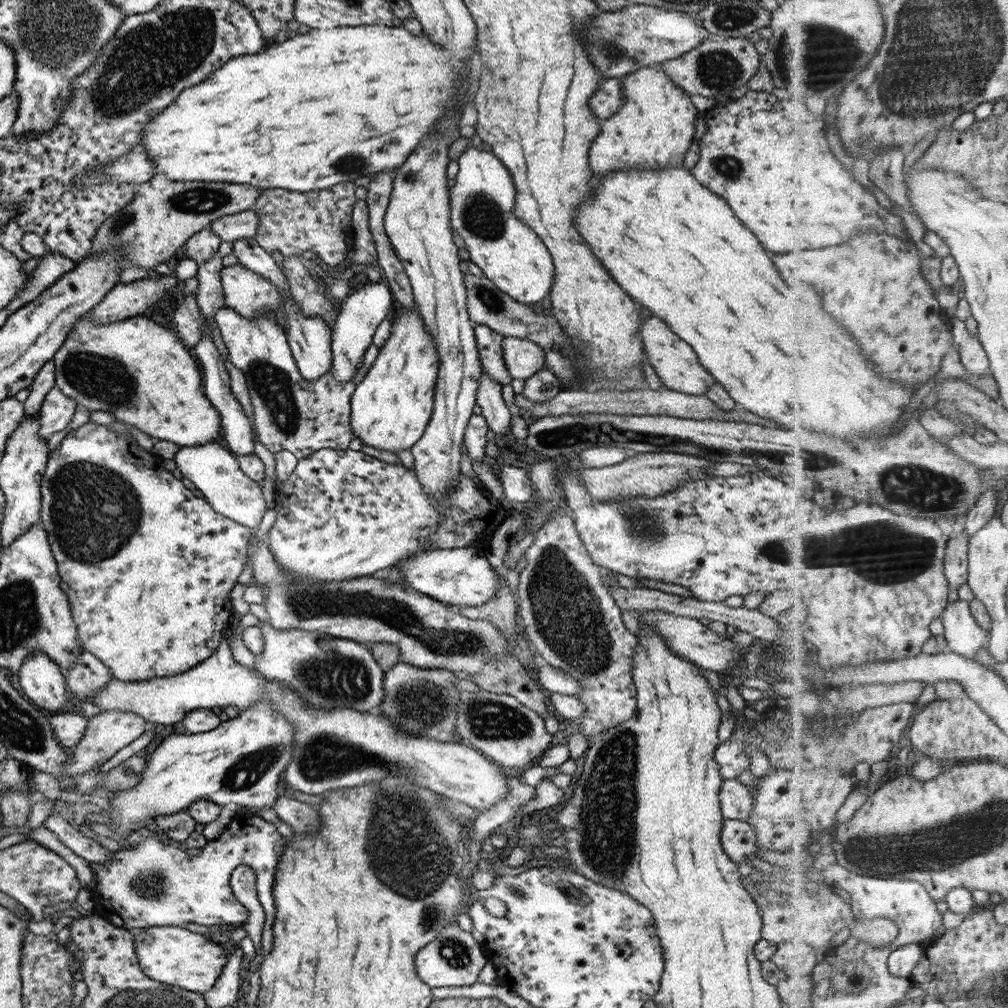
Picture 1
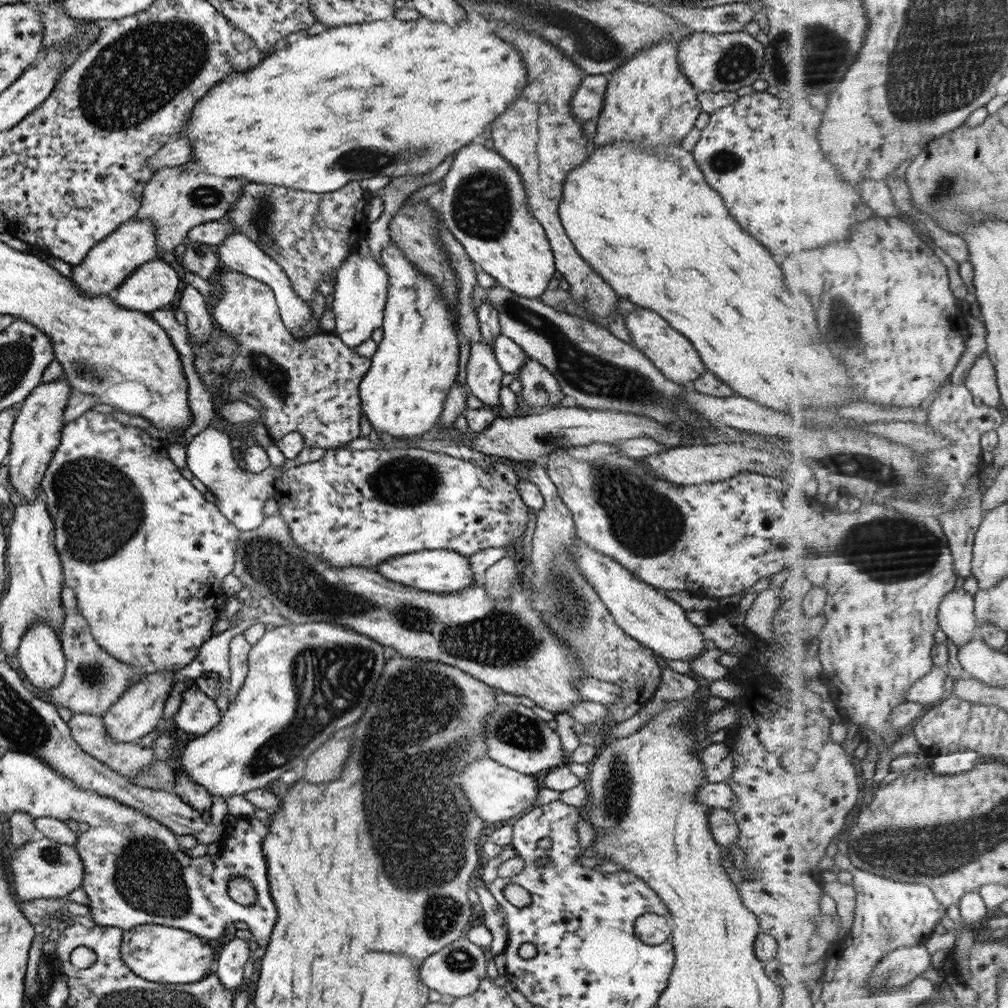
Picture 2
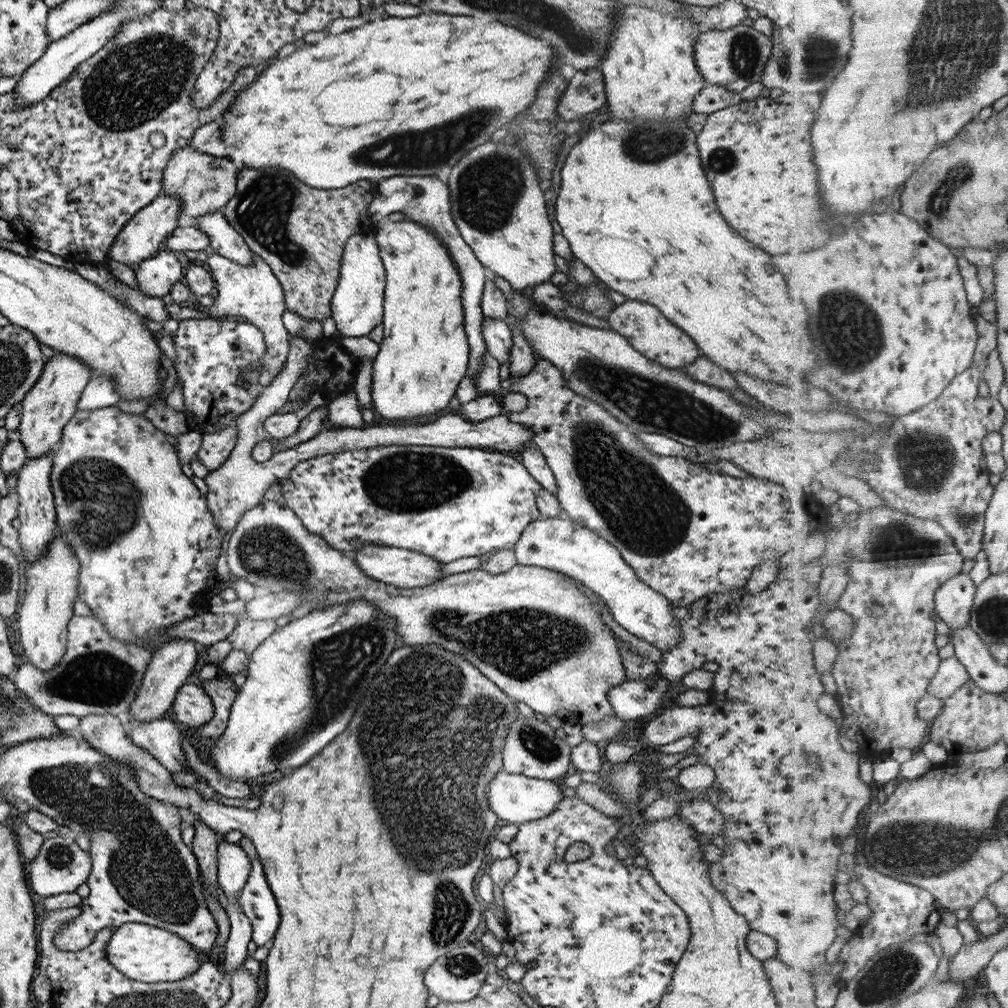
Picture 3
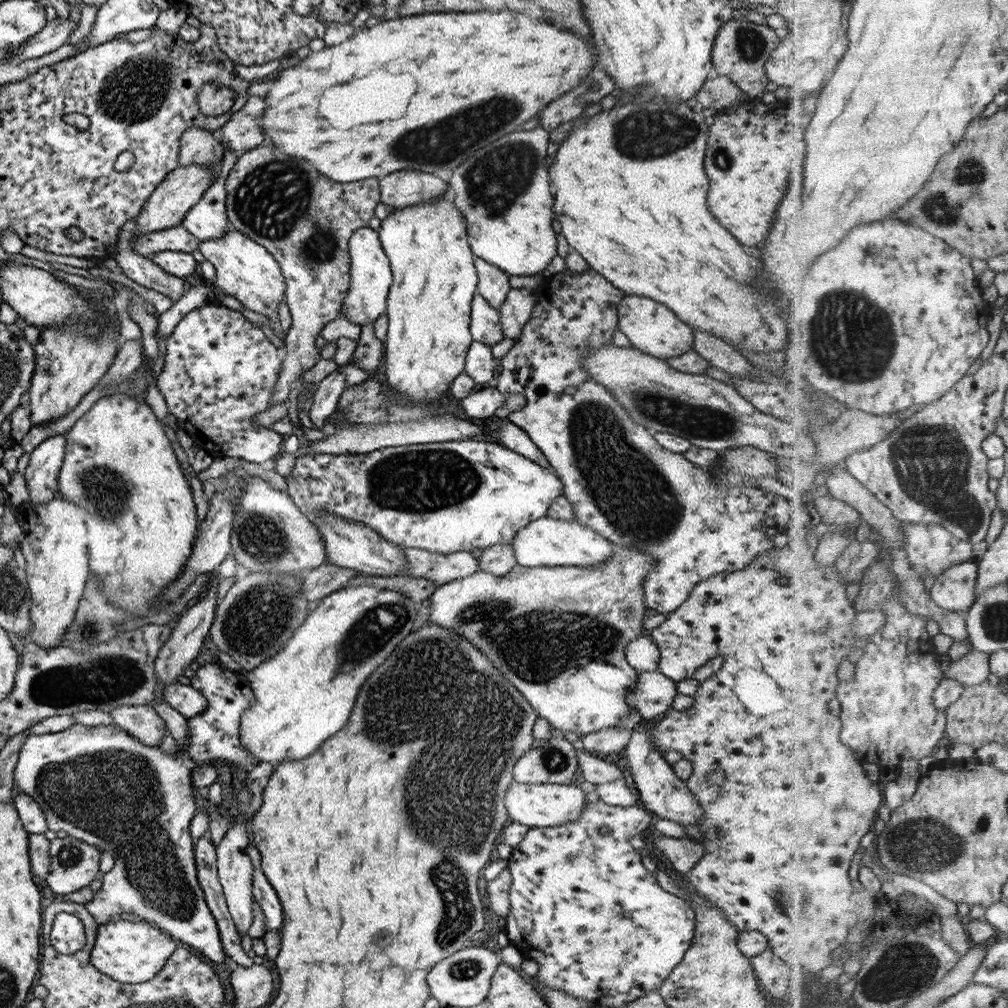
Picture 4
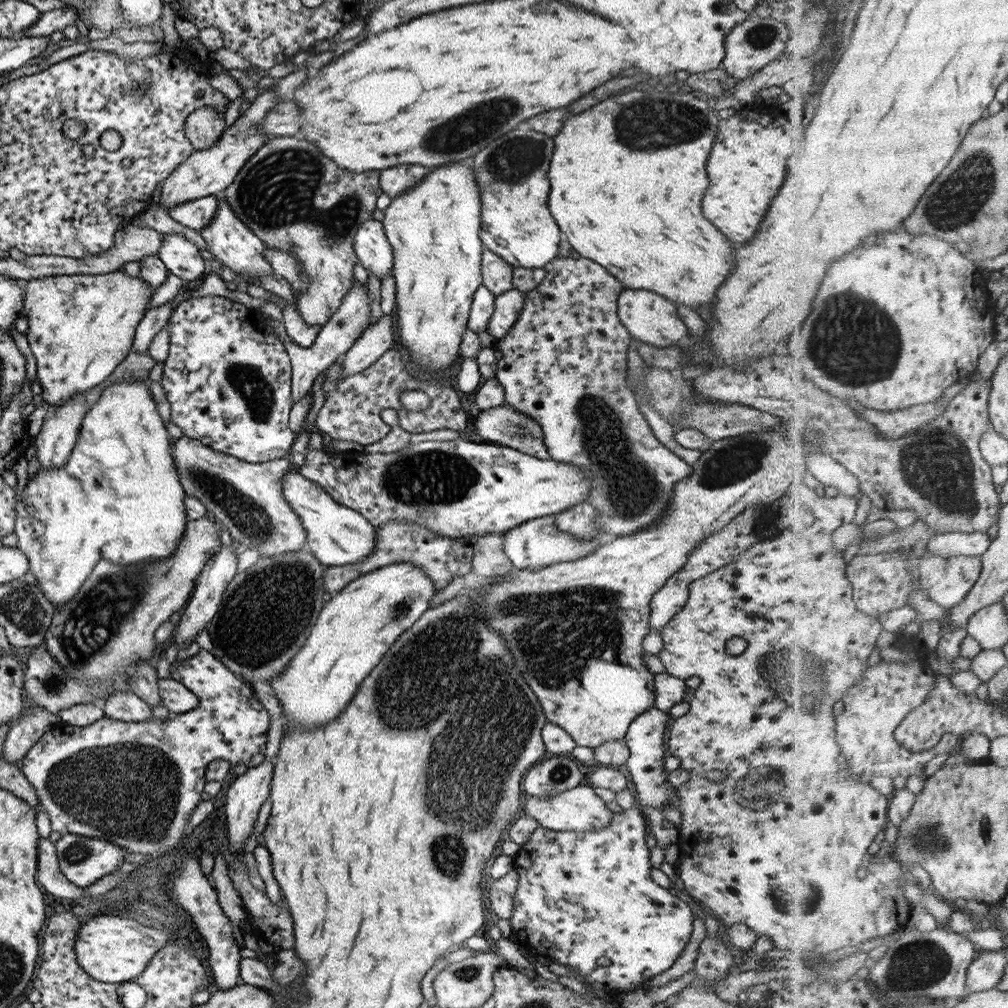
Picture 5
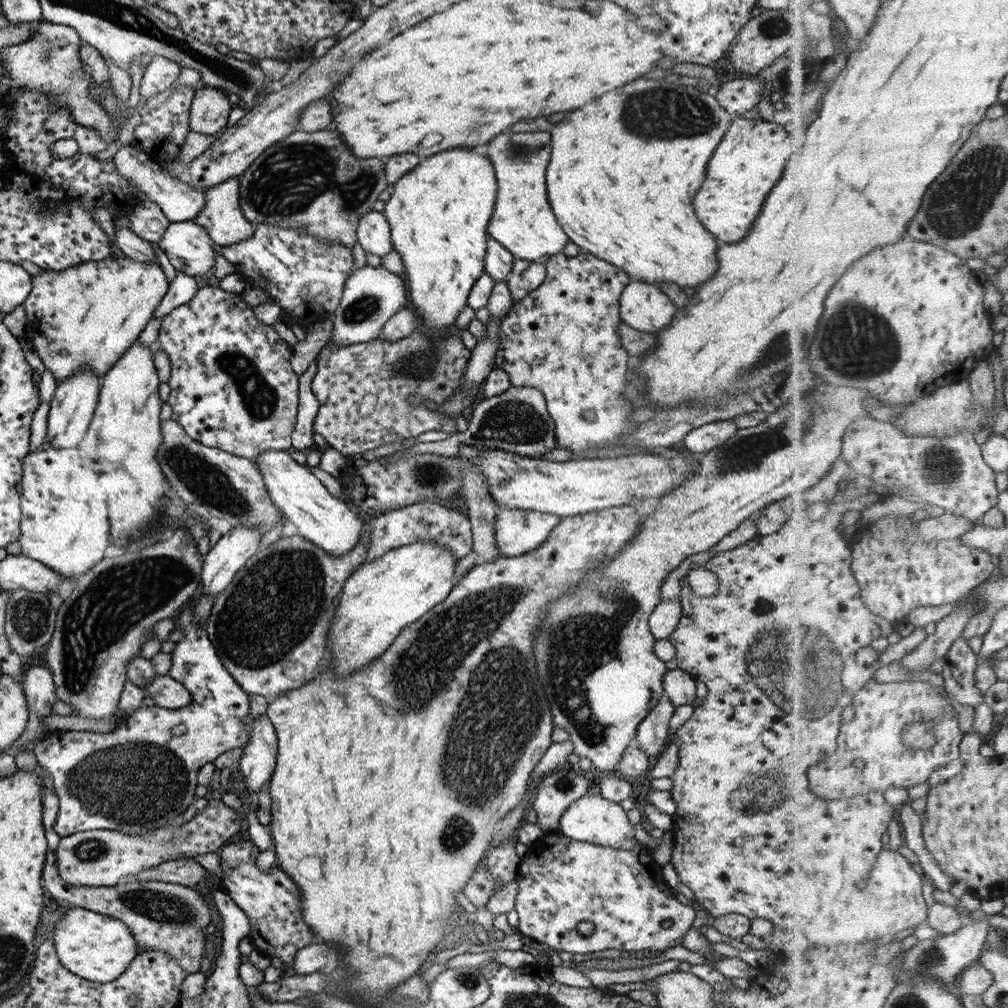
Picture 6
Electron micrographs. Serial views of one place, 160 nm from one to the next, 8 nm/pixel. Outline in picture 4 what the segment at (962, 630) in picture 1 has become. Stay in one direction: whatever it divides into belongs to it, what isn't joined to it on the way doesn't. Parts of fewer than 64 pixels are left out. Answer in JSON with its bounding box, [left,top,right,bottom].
[931,560,978,615]

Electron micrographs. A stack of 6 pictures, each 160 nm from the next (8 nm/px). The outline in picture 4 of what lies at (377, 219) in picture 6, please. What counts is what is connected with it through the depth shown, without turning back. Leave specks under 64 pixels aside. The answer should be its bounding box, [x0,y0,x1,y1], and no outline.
[342,227,392,328]

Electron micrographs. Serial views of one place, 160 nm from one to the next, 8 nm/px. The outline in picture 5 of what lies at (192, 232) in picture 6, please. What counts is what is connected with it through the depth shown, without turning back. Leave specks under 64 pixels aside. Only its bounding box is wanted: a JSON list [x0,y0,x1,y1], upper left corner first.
[156,234,208,282]

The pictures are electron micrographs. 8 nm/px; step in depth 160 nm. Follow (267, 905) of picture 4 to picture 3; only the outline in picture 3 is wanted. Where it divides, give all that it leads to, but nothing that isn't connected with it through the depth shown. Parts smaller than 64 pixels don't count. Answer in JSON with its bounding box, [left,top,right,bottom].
[236,836,279,946]

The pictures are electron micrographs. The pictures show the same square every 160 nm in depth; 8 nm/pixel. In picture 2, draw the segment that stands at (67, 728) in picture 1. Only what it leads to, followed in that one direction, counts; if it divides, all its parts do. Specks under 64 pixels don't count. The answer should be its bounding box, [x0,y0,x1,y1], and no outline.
[66,713,154,781]

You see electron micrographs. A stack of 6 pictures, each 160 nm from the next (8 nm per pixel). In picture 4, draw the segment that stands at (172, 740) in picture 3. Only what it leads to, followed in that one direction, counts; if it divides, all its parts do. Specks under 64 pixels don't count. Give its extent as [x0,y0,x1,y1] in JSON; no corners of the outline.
[109,704,164,747]

